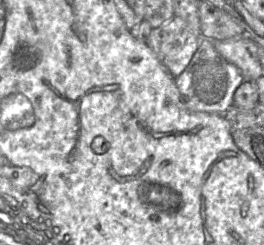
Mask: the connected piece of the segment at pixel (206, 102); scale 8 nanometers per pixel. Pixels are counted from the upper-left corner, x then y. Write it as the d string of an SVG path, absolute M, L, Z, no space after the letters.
M201 38L198 49L186 69L175 79L186 106L195 112L224 114L232 105L237 88L245 81L240 70L216 50L214 41Z

